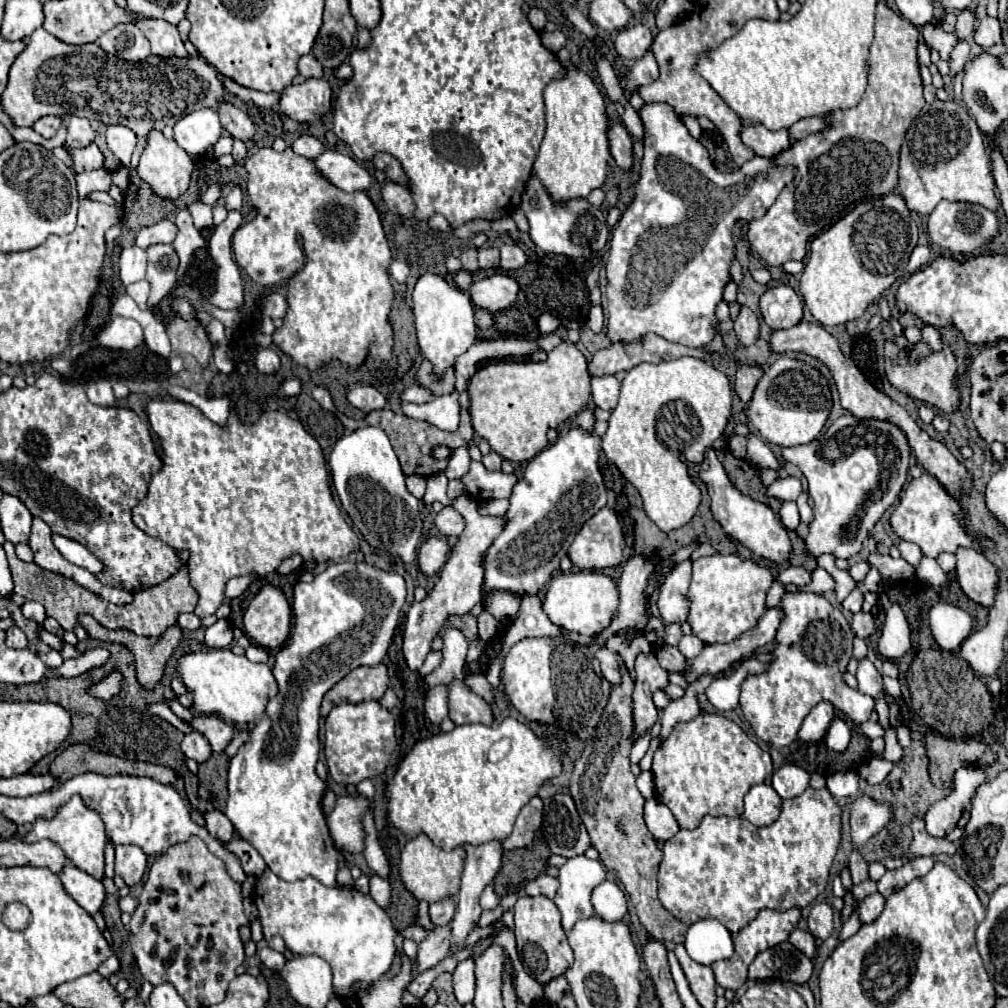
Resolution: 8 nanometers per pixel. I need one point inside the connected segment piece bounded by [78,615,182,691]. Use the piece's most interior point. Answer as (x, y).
(151, 654)

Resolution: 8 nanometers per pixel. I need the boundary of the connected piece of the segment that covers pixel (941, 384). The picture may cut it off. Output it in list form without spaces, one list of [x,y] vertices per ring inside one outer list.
[[[894,343],[884,345],[884,373],[886,373],[888,381],[902,393],[906,393],[914,399],[920,399],[924,403],[930,403],[944,413],[956,413],[956,409],[960,407],[962,393],[960,393],[960,385],[956,381],[956,375],[958,375],[956,367],[958,367],[956,357],[948,345],[944,345],[944,349],[938,353],[930,353],[926,359],[922,359],[914,365],[908,363],[906,353],[898,351],[898,347]]]

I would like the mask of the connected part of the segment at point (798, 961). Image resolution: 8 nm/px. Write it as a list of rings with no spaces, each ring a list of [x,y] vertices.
[[[788,941],[770,947],[750,963],[748,979],[750,981],[764,981],[764,979],[780,979],[792,983],[806,983],[812,975],[812,961],[798,953]]]

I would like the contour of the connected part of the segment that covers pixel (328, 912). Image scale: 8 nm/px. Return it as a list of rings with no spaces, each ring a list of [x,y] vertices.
[[[270,869],[256,881],[254,902],[260,913],[264,939],[276,933],[284,939],[286,949],[294,955],[322,957],[334,975],[334,989],[338,995],[348,995],[356,985],[366,987],[380,979],[394,959],[394,927],[384,909],[370,897],[348,887],[324,887],[318,879],[306,877],[302,881],[282,881]]]

